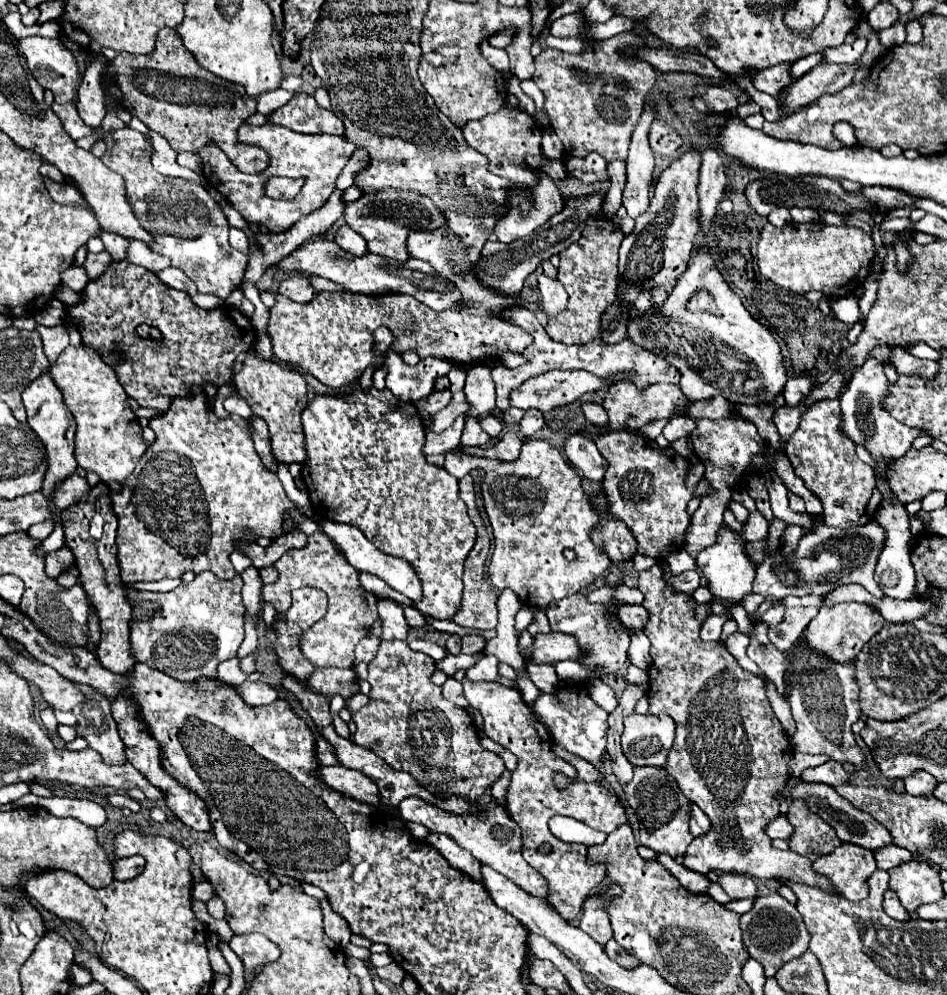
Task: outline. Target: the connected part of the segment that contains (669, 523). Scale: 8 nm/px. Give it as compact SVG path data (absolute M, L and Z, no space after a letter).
M616 431L608 437L602 435L595 444L608 461L602 485L607 494L609 513L624 521L636 535L638 553L664 559L666 553L682 549L684 533L692 521L686 507L694 497L704 499L708 493L712 493L708 479L700 479L694 495L686 487L690 461L678 455L672 447L666 447L664 451L656 445L656 441L634 431Z

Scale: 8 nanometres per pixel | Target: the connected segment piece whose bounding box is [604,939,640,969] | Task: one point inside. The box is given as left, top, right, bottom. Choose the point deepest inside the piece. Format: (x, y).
(615, 952)

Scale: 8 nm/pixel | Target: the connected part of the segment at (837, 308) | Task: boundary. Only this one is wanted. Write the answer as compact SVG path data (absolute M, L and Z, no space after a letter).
M840 297L840 299L832 299L830 301L830 307L832 311L836 313L836 319L844 321L844 323L858 323L862 319L862 313L860 313L860 307L858 307L858 301L854 297Z

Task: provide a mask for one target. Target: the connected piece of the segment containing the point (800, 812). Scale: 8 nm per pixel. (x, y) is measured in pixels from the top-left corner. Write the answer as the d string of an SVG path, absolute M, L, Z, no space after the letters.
M796 799L790 803L788 819L794 825L794 835L790 837L790 849L798 855L808 857L810 861L832 853L842 841L836 837L836 831L822 821L822 817L816 817L804 799Z

